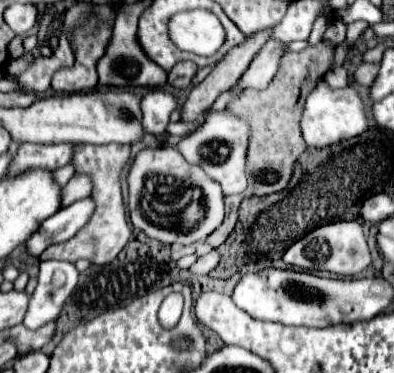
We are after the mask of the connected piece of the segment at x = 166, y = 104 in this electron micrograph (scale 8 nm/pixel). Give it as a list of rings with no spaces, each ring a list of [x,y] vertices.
[[[153,88],[141,100],[141,108],[143,108],[143,128],[149,134],[163,134],[167,128],[169,116],[175,110],[179,110],[179,102],[175,94],[171,94],[169,90]]]

